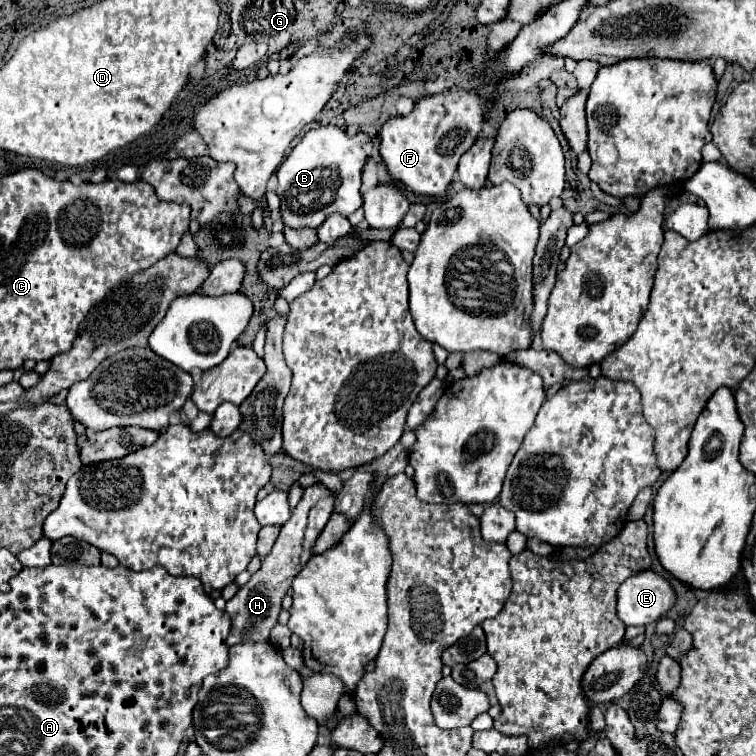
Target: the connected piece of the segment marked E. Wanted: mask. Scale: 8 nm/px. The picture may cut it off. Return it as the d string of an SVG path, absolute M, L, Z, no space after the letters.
M641 571L619 587L617 615L625 625L653 625L675 605L673 585L655 571Z

